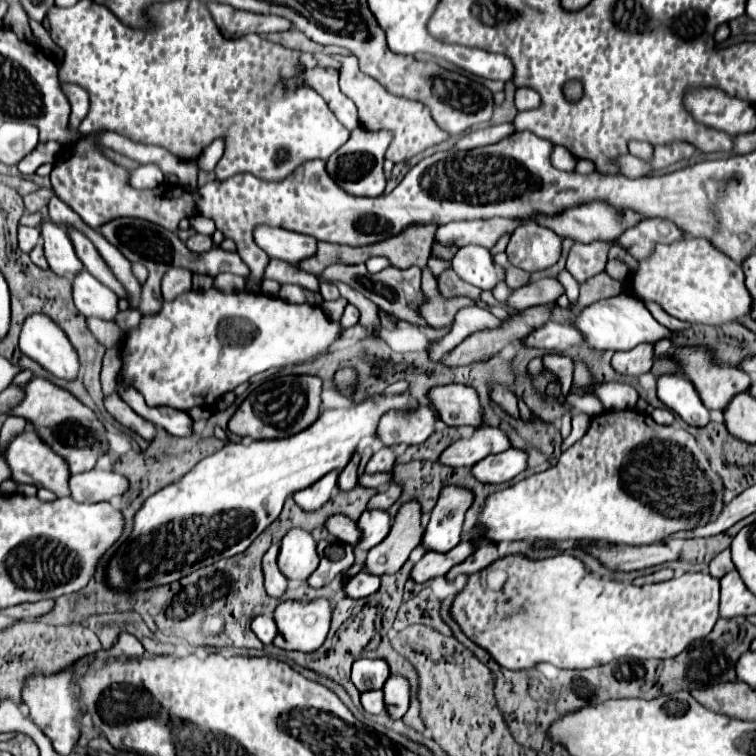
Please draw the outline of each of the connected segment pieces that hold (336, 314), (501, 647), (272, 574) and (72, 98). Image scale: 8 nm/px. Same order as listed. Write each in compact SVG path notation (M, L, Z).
M340 297L340 299L336 299L336 301L324 301L324 303L322 303L322 309L328 313L328 317L332 317L334 321L340 321L346 305L348 305L348 301L346 301L344 297Z
M568 553L536 561L522 555L508 555L496 559L490 567L500 567L508 573L504 587L500 591L492 591L486 585L486 569L468 575L464 589L458 591L452 601L450 615L470 641L486 649L498 665L512 671L528 669L540 661L552 663L562 669L588 669L600 663L610 663L618 657L676 657L692 641L706 637L720 617L720 583L708 573L684 573L682 577L664 583L634 587L610 579L592 577L582 561Z
M274 543L262 559L262 571L264 571L264 589L270 597L282 597L282 593L286 591L286 583L288 579L284 579L284 575L280 573L278 565L276 565L276 557L280 551L280 543Z
M62 85L62 89L64 89L64 93L68 95L68 101L70 101L70 105L72 105L70 127L72 127L72 129L78 129L80 121L86 117L88 107L90 107L90 103L88 103L88 93L86 93L82 87L78 87L78 85Z

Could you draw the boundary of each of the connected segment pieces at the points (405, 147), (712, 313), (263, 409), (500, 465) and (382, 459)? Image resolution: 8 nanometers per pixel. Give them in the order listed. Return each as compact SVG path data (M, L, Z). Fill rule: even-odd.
M354 55L344 57L344 65L340 71L340 85L342 85L344 95L354 101L354 105L358 109L358 121L366 131L382 131L384 129L384 131L392 133L392 141L386 151L386 159L400 163L400 161L406 161L406 159L418 155L424 149L448 139L448 133L440 131L440 127L436 127L436 123L430 117L430 111L422 103L384 91L384 87L380 87L380 83L372 81L368 75L360 73L358 61Z
M682 239L672 245L656 245L654 253L648 259L640 261L638 271L632 273L630 287L636 293L636 297L654 301L676 319L690 323L724 325L746 317L752 309L752 297L744 285L742 267L732 263L732 259L728 259L726 255L720 255L720 251L714 251L714 247L706 239Z
M284 375L258 385L236 409L228 421L228 431L238 437L252 439L282 439L310 427L320 415L320 377L312 375Z
M508 449L498 455L488 455L472 467L474 477L480 483L506 483L526 469L526 453L520 449Z
M382 447L372 455L372 459L366 465L366 473L390 473L394 467L394 451L392 447Z

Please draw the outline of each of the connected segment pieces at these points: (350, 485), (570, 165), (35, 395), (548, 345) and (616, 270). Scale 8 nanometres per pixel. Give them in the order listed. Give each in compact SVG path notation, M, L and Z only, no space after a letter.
M354 453L348 461L348 465L344 467L344 471L340 471L340 477L338 477L338 487L342 491L350 491L356 487L356 469L358 469L358 463L360 463L360 453Z
M552 147L550 163L552 163L552 167L556 167L560 171L574 171L574 167L576 167L576 159L564 147Z
M36 377L26 387L24 401L10 411L10 415L24 417L28 423L34 425L36 433L44 443L48 443L58 455L66 459L72 473L86 473L94 469L96 461L106 453L108 445L104 439L104 425L96 417L92 409L82 405L72 393L66 389L50 383L48 379Z
M548 321L536 331L532 331L532 335L526 337L524 345L552 351L552 349L558 349L560 345L580 345L584 343L584 339L586 337L572 325L560 325L560 323Z
M608 261L608 265L606 265L606 273L608 273L612 279L618 279L618 281L622 281L622 279L628 275L626 265L620 263L620 261Z

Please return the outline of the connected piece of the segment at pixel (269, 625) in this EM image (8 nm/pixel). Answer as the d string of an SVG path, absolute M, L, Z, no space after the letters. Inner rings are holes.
M258 615L252 619L252 631L256 633L256 637L262 641L262 643L272 643L272 639L276 637L276 623L272 617L268 615Z

